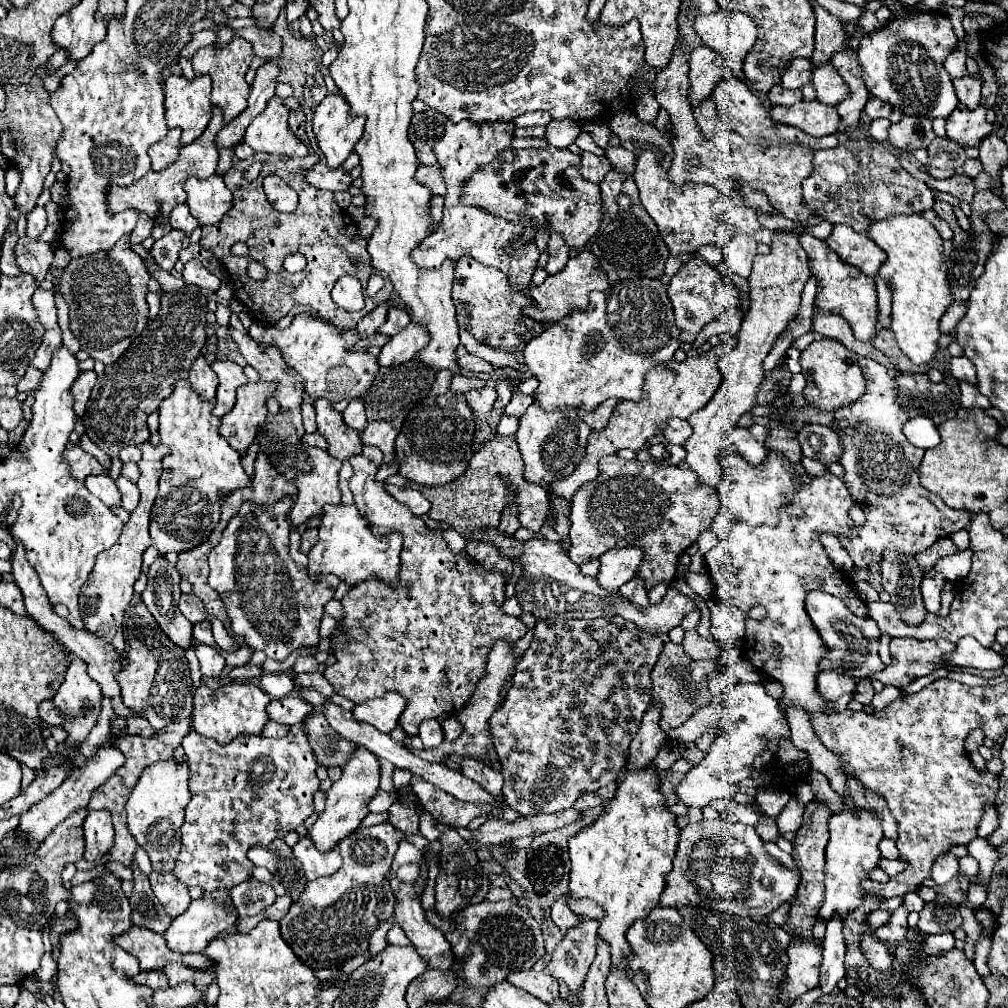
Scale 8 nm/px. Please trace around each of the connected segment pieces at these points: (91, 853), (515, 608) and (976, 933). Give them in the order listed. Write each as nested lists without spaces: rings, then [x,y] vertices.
[[[88,809],[88,817],[84,821],[84,839],[86,839],[86,861],[98,861],[110,847],[114,839],[114,827],[108,811]]]
[[[516,595],[504,599],[504,603],[502,603],[502,611],[504,611],[506,615],[514,615],[514,617],[520,617],[520,615],[524,613],[524,609],[522,609],[522,605],[520,605],[520,601],[518,601]]]
[[[960,907],[960,913],[962,913],[962,919],[964,919],[964,926],[962,928],[966,932],[966,940],[964,942],[964,953],[968,959],[974,957],[974,947],[976,943],[982,939],[982,925],[976,921],[974,917],[974,911],[970,911],[968,907]]]

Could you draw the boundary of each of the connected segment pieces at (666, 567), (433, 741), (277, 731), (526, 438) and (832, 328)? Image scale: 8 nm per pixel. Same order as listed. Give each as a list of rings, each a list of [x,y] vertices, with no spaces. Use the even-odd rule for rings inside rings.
[[[610,455],[600,459],[600,479],[596,483],[588,483],[588,487],[580,487],[572,499],[570,511],[570,541],[572,547],[568,551],[574,563],[582,565],[590,557],[600,557],[604,551],[612,547],[628,547],[640,545],[646,555],[636,575],[644,579],[644,587],[650,589],[660,581],[674,581],[678,557],[698,539],[702,531],[708,531],[714,515],[718,513],[718,495],[716,489],[700,483],[692,469],[684,467],[666,467],[658,463],[642,463],[638,459],[624,461],[618,455]]]
[[[426,719],[420,723],[420,733],[418,737],[422,739],[424,747],[426,749],[432,749],[432,747],[438,747],[442,741],[444,741],[444,733],[442,733],[442,727],[436,719]]]
[[[268,721],[268,723],[264,725],[262,735],[264,735],[264,737],[284,737],[284,735],[288,733],[288,729],[290,729],[290,727],[286,727],[286,725],[282,725],[282,723]]]
[[[532,401],[532,405],[520,417],[520,427],[516,431],[516,441],[524,459],[524,477],[532,483],[540,483],[546,489],[548,483],[568,477],[568,473],[576,469],[576,463],[580,463],[580,457],[584,457],[588,433],[590,425],[580,419],[576,409],[544,411],[538,401]]]
[[[814,311],[814,319],[812,319],[812,325],[814,325],[814,331],[816,335],[820,337],[832,337],[840,343],[844,343],[850,351],[854,351],[856,355],[860,357],[870,357],[886,367],[892,367],[890,359],[886,355],[882,355],[876,347],[872,347],[870,343],[862,343],[854,337],[852,329],[848,323],[844,323],[844,319],[840,319],[840,315],[834,315],[834,313],[822,313],[822,311]]]

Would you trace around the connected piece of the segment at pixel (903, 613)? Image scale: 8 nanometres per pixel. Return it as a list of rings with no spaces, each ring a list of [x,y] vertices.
[[[888,551],[880,563],[882,587],[890,593],[890,603],[896,607],[900,619],[906,625],[920,625],[928,611],[924,611],[920,583],[922,571],[918,569],[914,557],[902,555],[898,551]]]

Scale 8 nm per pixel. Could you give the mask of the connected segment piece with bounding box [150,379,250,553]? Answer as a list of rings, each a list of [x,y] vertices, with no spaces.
[[[178,379],[174,383],[174,389],[168,397],[162,399],[160,403],[160,443],[166,445],[170,449],[170,455],[166,455],[162,459],[162,475],[160,475],[160,491],[158,497],[154,501],[152,513],[150,513],[150,537],[152,537],[152,545],[160,551],[160,553],[182,553],[188,551],[196,545],[200,545],[216,527],[218,519],[220,519],[220,501],[242,487],[250,485],[250,477],[246,475],[246,471],[240,465],[240,453],[234,451],[228,441],[218,433],[218,425],[220,419],[212,415],[214,409],[214,401],[202,401],[200,395],[196,391],[192,391],[190,381],[188,379]]]

